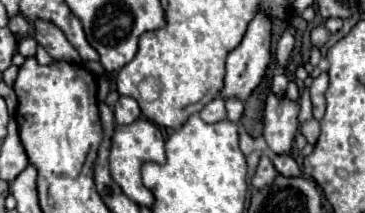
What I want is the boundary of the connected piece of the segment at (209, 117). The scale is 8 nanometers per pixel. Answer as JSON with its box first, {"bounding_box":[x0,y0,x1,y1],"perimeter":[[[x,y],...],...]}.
{"bounding_box":[200,96,226,122],"perimeter":[[[218,96],[214,98],[210,104],[206,104],[200,112],[200,118],[204,122],[220,122],[222,118],[226,118],[226,108],[224,108],[224,100]]]}

